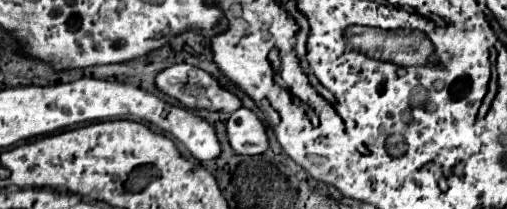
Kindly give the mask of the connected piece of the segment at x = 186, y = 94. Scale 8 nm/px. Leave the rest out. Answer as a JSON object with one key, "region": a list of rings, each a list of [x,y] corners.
{"region":[[[175,64],[157,74],[157,88],[191,110],[235,112],[241,108],[241,98],[225,90],[211,74],[189,64]]]}

